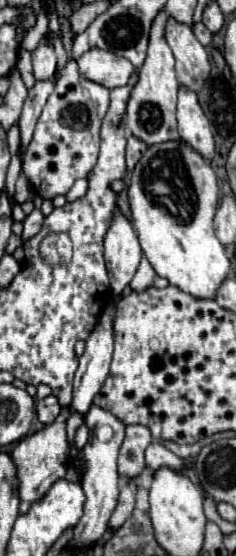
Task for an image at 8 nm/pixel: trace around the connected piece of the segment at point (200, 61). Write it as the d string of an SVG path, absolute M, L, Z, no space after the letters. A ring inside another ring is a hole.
M172 16L166 22L166 42L176 58L178 82L198 92L210 74L208 54L204 46L194 38L188 24L182 24Z

